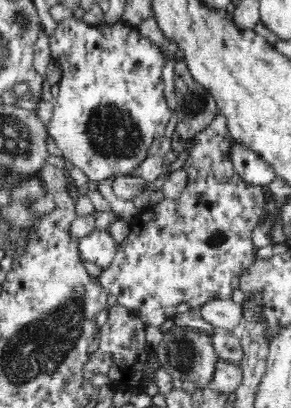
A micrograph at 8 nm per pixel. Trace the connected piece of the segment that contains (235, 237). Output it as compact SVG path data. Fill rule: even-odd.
M222 113L203 131L193 137L189 149L189 159L182 166L187 183L176 203L157 203L149 215L149 223L140 229L139 237L129 237L127 245L117 246L115 263L97 277L100 286L109 294L117 297L117 303L130 311L139 311L139 317L146 325L160 326L165 320L172 319L173 309L180 303L187 303L193 310L199 311L205 303L215 299L232 299L233 291L240 287L240 275L256 260L257 249L252 244L252 231L263 217L263 195L261 191L249 191L247 182L240 178L232 162L232 148L236 144L230 135L228 120ZM179 205L181 221L173 223L173 207Z

